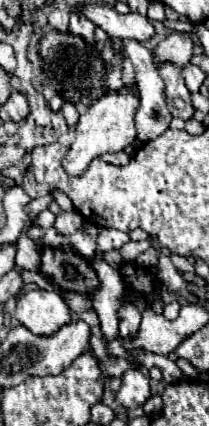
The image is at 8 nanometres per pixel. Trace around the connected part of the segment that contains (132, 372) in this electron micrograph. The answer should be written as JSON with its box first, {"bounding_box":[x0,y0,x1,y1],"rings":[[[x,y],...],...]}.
{"bounding_box":[116,369,150,409],"rings":[[[126,369],[122,375],[122,387],[116,393],[116,401],[126,409],[142,407],[150,397],[148,377],[142,375],[138,369]]]}

